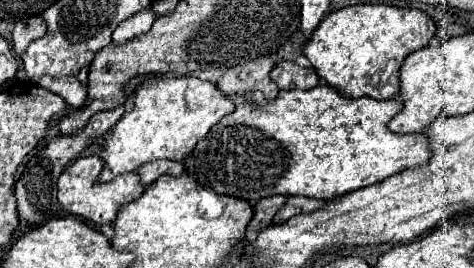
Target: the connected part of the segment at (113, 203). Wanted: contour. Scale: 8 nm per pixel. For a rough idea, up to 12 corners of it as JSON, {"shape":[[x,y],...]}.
{"shape":[[79,157],[57,181],[71,215],[115,221],[145,187],[137,173],[97,181],[103,159]]}

